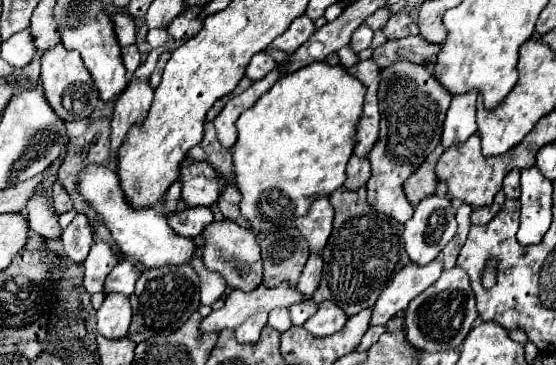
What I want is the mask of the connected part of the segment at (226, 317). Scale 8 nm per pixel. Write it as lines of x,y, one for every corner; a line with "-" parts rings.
282,283
278,287
264,287
260,285
256,291
250,291
250,293
244,293
244,291
232,291
226,301
224,301
224,307
218,309
218,311
212,311
202,323
200,323
200,329
202,331
222,331
222,329
232,329
236,333
236,339
240,343
258,343
260,341
260,333
262,329
266,327
268,323
268,313
276,307
290,307
294,303
302,303
306,301
306,297
296,289
296,287
290,287
290,283

